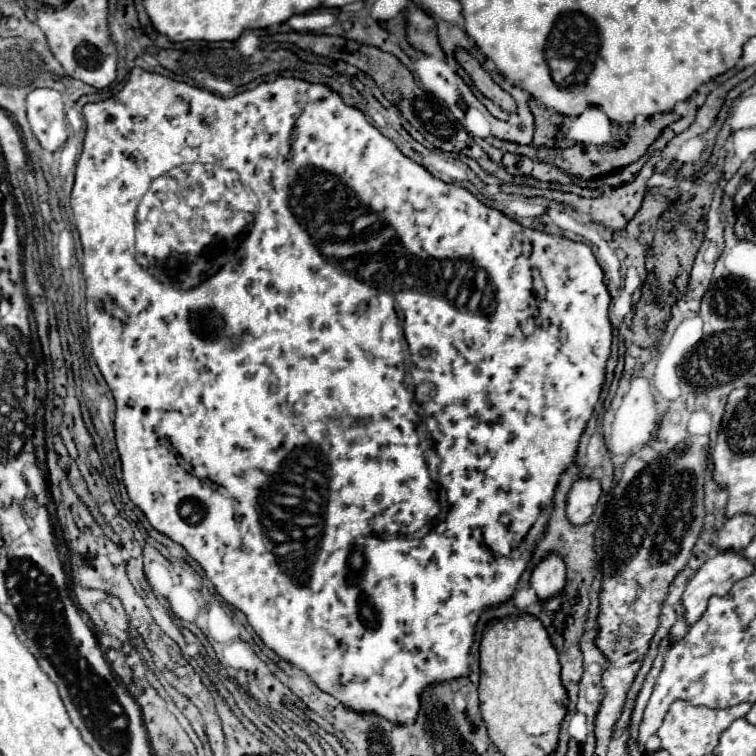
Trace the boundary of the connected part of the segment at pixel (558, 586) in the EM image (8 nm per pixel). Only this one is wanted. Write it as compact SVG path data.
M557 554L545 558L531 576L531 588L537 592L541 602L547 602L561 594L565 588L565 564Z

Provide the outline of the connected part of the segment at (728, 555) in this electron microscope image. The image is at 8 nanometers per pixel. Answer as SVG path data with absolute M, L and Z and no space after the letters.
M729 548L709 558L687 582L683 592L683 606L689 624L703 616L711 596L725 596L737 580L747 578L749 574L753 574L753 562L749 562L741 550Z

